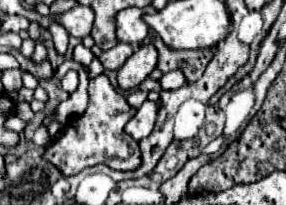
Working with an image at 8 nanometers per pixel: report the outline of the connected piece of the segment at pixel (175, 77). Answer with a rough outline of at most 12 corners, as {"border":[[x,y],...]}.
{"border":[[179,69],[163,73],[159,79],[163,89],[183,87],[185,75]]}

